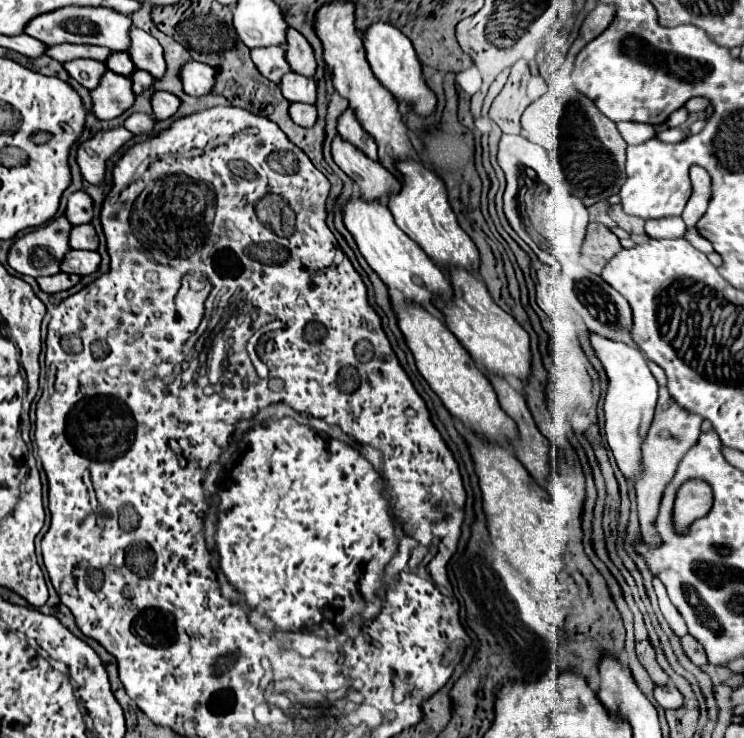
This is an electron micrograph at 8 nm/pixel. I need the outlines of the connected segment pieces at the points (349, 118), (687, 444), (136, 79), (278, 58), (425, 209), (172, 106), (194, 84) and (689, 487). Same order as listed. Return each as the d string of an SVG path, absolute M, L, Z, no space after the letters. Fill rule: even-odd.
M347 109L347 111L339 117L339 121L337 121L337 131L339 131L341 139L345 139L347 143L351 143L351 145L357 147L359 151L363 151L369 159L377 161L377 145L375 145L373 137L367 135L367 133L361 129L361 125L357 123L353 111Z
M667 389L661 391L653 423L651 423L649 433L645 437L645 443L643 443L643 467L645 467L645 471L643 471L641 479L637 481L637 511L639 511L639 521L641 521L641 535L649 547L661 543L661 537L655 529L655 519L659 513L661 497L663 497L665 487L671 483L673 475L677 473L679 461L697 443L699 433L701 433L701 421L703 419L699 415L693 415L693 413L685 411L683 407L679 407L671 399Z
M135 71L133 75L131 75L131 81L133 81L133 91L135 91L135 95L141 95L145 89L151 89L153 85L155 85L155 77L153 75L149 75L147 71Z
M281 47L251 49L251 59L257 65L257 69L261 71L261 75L265 75L273 83L281 83L281 77L291 71L291 67L285 59L285 51Z
M401 161L399 171L405 179L403 187L397 195L389 199L389 211L399 229L405 231L425 251L425 255L433 263L441 265L445 271L461 267L465 271L477 273L481 265L479 251L475 243L469 239L469 235L459 227L457 217L447 203L447 191L443 181L435 173L427 171L419 161Z
M157 91L151 99L151 105L153 105L153 115L157 121L163 121L163 119L169 119L179 107L181 107L181 99L173 93L167 93L167 91Z
M189 61L181 69L181 79L183 79L183 89L193 95L193 97L205 97L213 91L215 87L215 69L199 63L199 61Z
M687 481L675 499L675 527L683 531L693 519L703 517L713 505L713 493L703 481Z

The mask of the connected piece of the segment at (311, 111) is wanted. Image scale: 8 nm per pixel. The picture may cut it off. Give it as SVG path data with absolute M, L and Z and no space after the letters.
M291 103L289 115L291 115L293 123L297 123L299 127L313 127L315 121L317 121L317 109L315 109L315 105Z

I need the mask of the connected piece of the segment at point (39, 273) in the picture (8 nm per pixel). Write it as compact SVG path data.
M57 217L45 227L23 235L9 249L9 265L17 273L31 275L35 279L59 273L63 257L71 251L71 229L73 225L67 221L67 217Z

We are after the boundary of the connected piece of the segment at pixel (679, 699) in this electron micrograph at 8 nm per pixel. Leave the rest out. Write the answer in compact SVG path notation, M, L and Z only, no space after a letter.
M675 685L655 687L655 699L663 709L677 709L683 705L683 695L677 691Z

